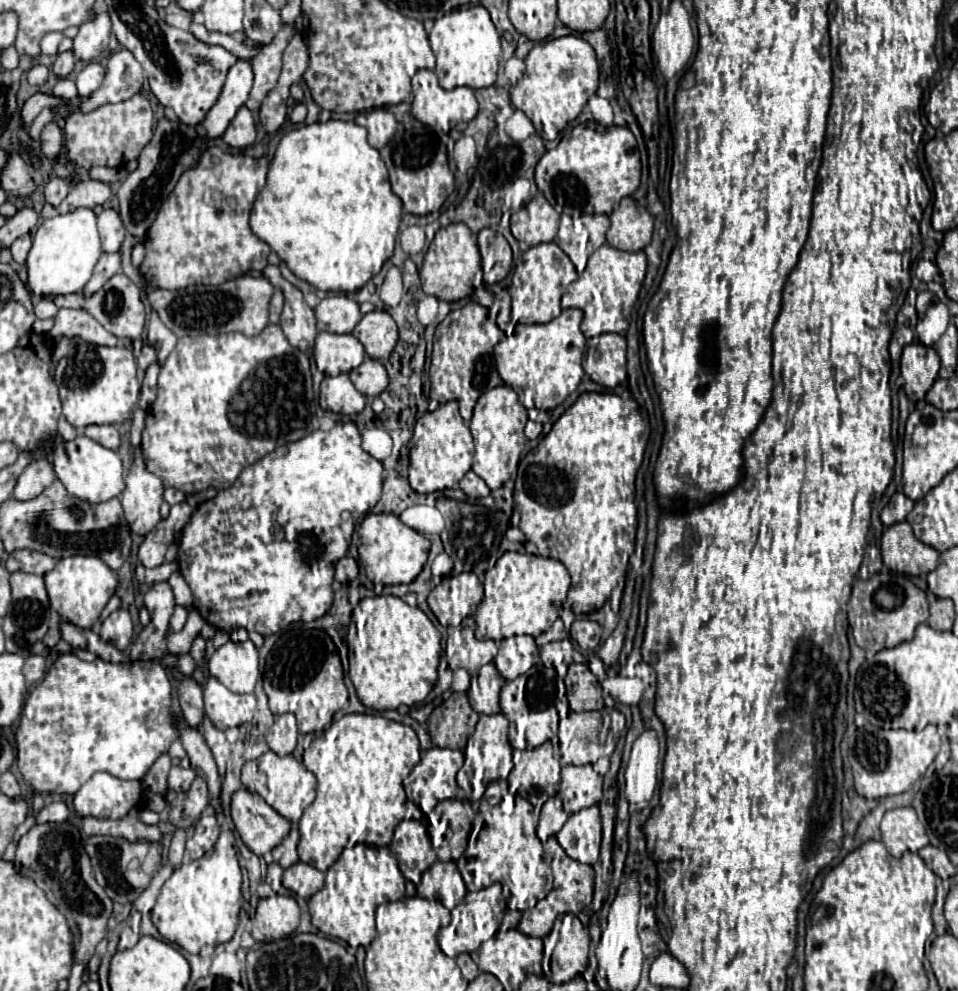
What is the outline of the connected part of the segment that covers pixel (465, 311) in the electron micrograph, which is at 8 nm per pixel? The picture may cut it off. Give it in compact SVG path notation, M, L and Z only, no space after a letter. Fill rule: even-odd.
M495 301L490 308L471 302L459 310L449 312L449 316L435 330L433 356L429 366L431 398L441 404L449 400L457 400L461 416L467 422L471 420L477 398L485 390L503 384L495 366L495 358L493 358L493 348L504 336L496 324L499 310L498 301Z

